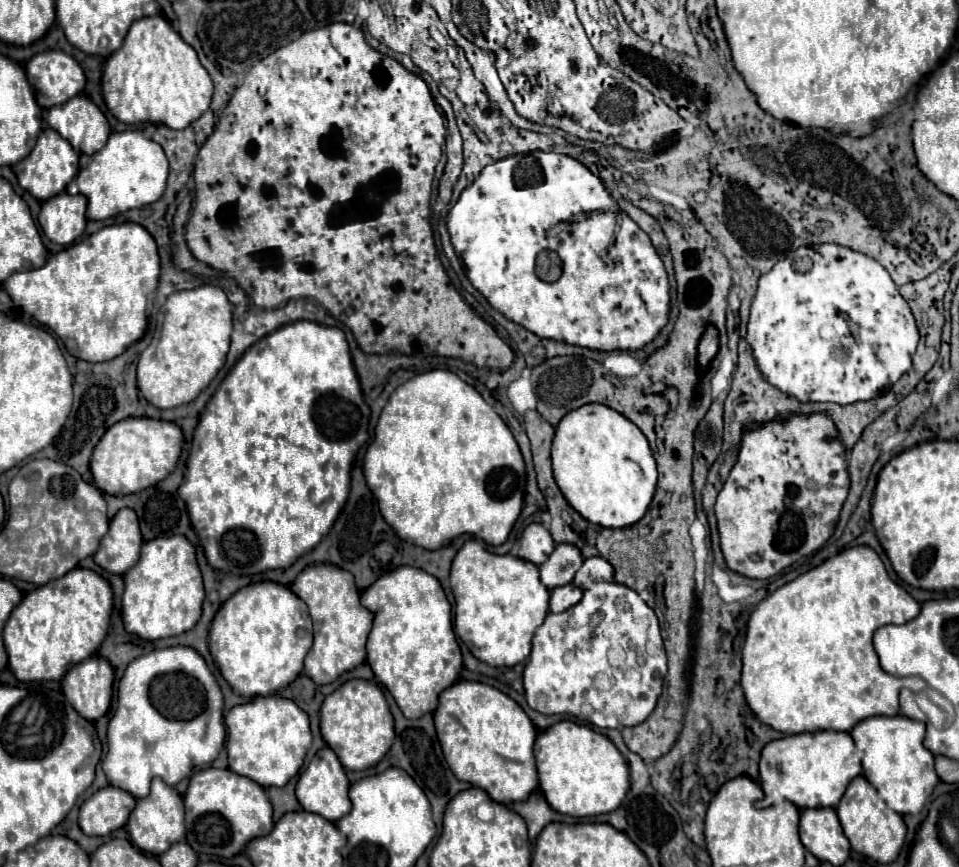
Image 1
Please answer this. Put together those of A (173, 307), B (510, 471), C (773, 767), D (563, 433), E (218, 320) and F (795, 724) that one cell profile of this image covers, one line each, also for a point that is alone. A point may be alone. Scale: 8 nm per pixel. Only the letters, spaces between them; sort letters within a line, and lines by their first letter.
A E
B
C
D
F

